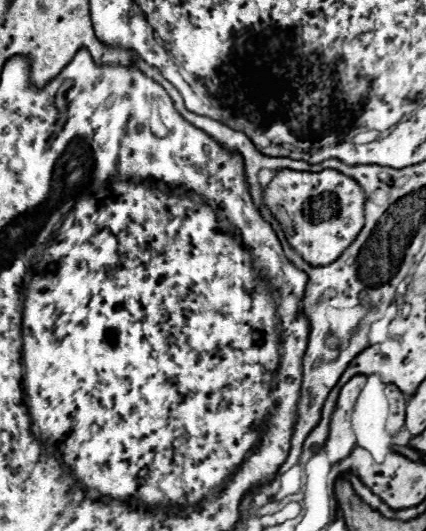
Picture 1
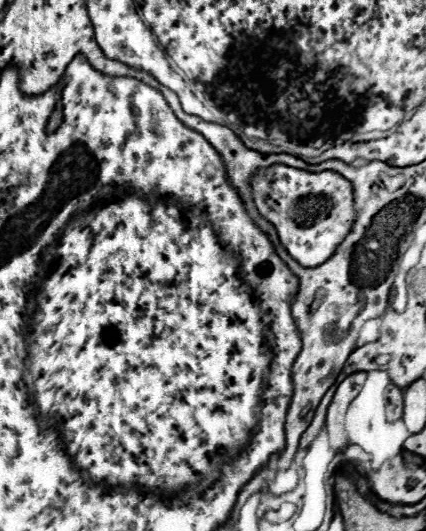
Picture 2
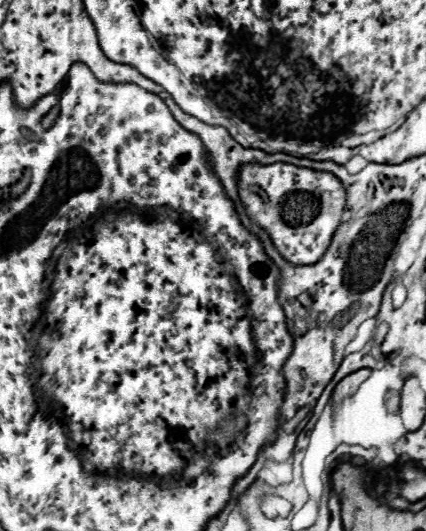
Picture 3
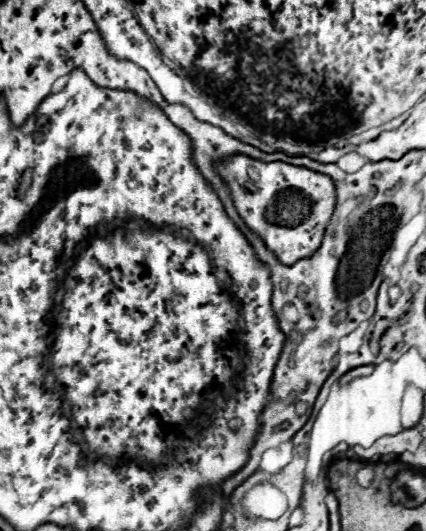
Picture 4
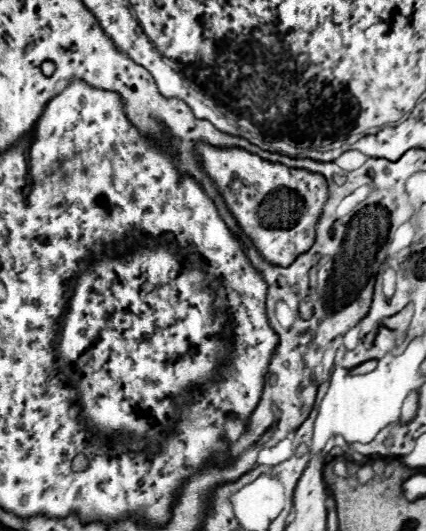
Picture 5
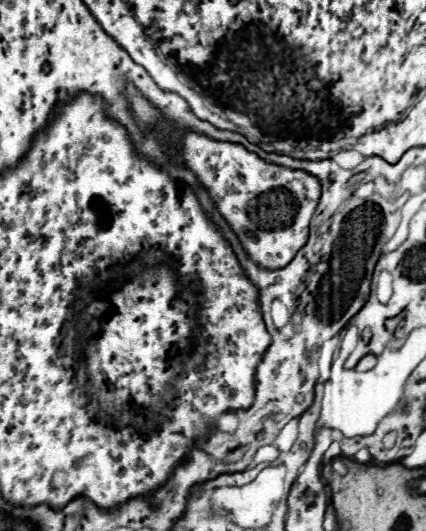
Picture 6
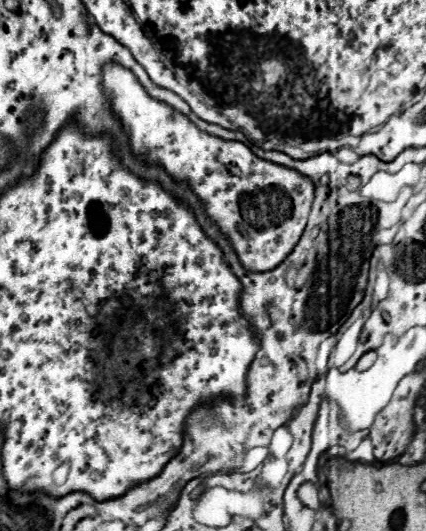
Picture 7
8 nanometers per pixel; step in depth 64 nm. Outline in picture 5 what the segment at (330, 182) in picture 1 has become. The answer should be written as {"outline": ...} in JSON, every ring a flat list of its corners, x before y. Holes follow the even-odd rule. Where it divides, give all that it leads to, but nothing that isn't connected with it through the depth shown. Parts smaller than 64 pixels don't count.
{"outline":[[198,144,196,150,204,170,216,182,240,228,252,238,258,252,268,262,290,266,300,254,312,248,316,240,316,224,328,202,328,182,322,174,268,162,238,148,220,150]]}

